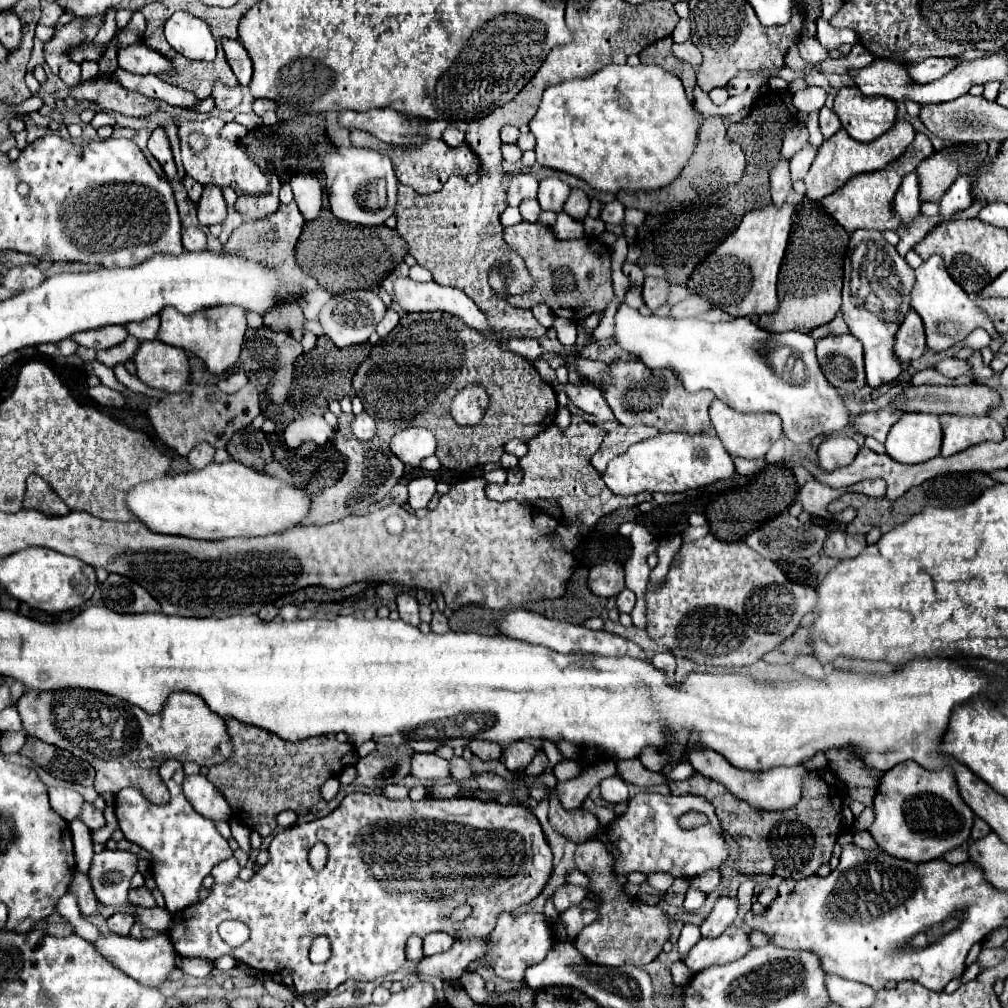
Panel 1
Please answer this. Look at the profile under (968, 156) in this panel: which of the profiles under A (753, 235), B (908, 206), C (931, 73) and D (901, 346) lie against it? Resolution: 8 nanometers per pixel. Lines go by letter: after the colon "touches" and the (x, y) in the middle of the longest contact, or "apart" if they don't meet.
A: apart
B: touches (918, 187)
C: apart
D: apart

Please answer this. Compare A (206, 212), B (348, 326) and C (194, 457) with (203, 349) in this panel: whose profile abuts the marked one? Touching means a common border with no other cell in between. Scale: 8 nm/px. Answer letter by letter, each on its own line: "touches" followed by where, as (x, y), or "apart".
A: apart
B: apart
C: apart

